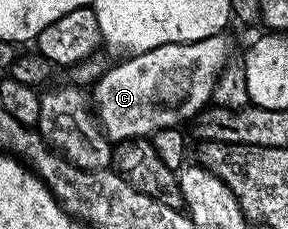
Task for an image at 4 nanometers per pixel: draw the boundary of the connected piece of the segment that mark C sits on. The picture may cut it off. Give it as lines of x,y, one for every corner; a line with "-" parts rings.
225,31
219,33
218,35
210,35
206,39
201,41
191,41
185,45
179,45
178,43
166,43
162,47
154,47
150,51
145,53
134,53
128,56
125,56
123,59
117,60
120,61
117,65
108,65
107,68
103,70
103,73
97,80
95,84
91,86
90,89
90,105
94,110
94,116
104,134
109,141
113,143
119,143
121,141
129,141
135,137
147,137
151,138
152,133
157,133
157,135
163,134
165,131
172,131
177,128
176,125
179,121
188,121
191,122
195,118
196,114
201,112
211,102
212,92
216,86
216,80
220,78
220,74
223,73
224,68
228,66
229,61
233,60
234,53
232,53
232,37
231,32

